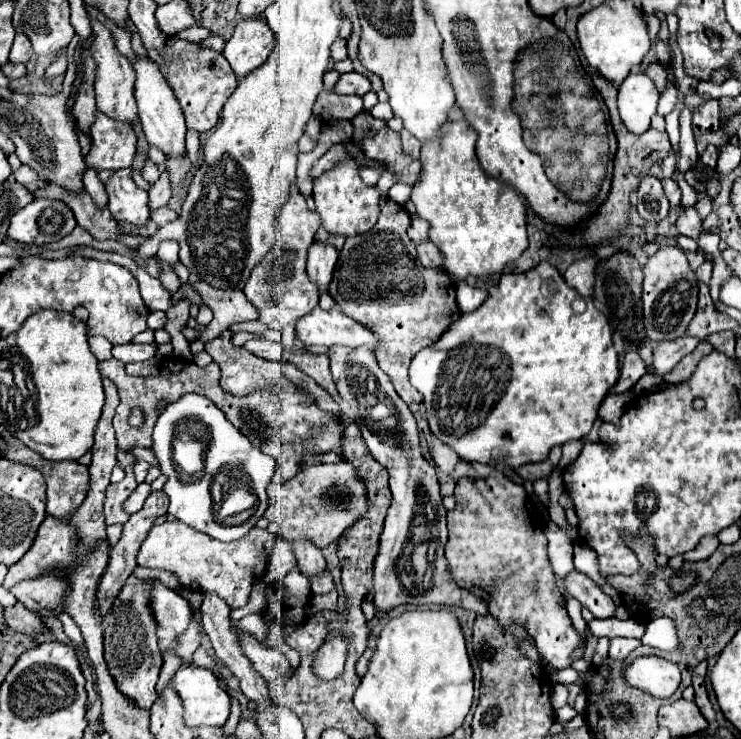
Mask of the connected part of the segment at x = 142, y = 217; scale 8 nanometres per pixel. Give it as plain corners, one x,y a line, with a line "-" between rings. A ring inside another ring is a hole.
130,168
118,170
106,182
108,208
118,222
130,226
146,226
150,220
148,194
130,178

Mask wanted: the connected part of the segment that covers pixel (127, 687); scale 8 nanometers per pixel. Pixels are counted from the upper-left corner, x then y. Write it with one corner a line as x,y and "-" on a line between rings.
130,576
118,598
114,600
112,612
106,620
104,630
104,658
108,662
108,670
118,684
118,690
126,694
138,708
150,710
156,700
156,682
162,668
162,656
156,638
156,622
150,612
150,598
148,598
146,580

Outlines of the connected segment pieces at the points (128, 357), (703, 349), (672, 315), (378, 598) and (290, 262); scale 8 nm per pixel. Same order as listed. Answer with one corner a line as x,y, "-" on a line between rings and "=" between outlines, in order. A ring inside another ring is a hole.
122,344
112,348
112,356
124,364
128,362
144,362
156,356
156,344
=
700,342
698,344
698,348
694,350
694,352
690,352
686,358
682,358
680,360
680,364
678,366
674,366
672,370
670,370
670,374
666,372
666,382
668,384
676,384
676,382
684,382
686,378
690,378
692,376
692,372
694,372
694,368
696,368
696,364
706,356
706,354
710,354
712,352
712,344
710,342
=
662,246
644,266
644,328
650,340
664,342
686,334
698,302
698,280
688,266
686,254
676,246
=
330,348
330,372
334,376
340,396
348,402
354,422
358,424
362,438
374,456
390,476
392,506
386,516
386,526
380,536
380,552
374,564
374,588
372,596
378,608
390,610
404,604
446,604
472,610
480,616
486,614
486,604
474,594
458,588
450,576
450,568
444,558
444,546
448,542
446,508
438,490
438,478
434,468
424,460
416,430
416,420
406,402
396,394
390,378
376,362
370,348
-
418,510
426,510
428,542
416,544
412,540
412,522
-
436,568
436,572
434,572
-
408,576
408,586
402,580
=
294,182
290,190
290,198
282,204
280,210
278,242
274,250
268,250
266,258
254,268
254,272
250,274
244,286
246,298
258,310
258,320
276,332
282,332
286,324
296,322
298,318
306,316
308,312
312,312
312,308
318,306
318,298
320,298
318,284
312,284
306,272
306,250
312,244
318,228
320,228
320,216
308,210
304,196

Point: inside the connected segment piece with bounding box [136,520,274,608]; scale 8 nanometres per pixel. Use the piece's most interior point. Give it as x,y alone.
201,563

